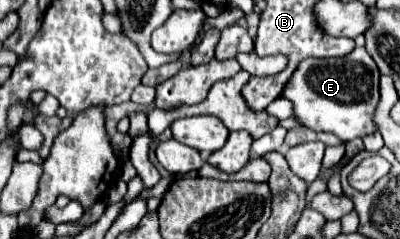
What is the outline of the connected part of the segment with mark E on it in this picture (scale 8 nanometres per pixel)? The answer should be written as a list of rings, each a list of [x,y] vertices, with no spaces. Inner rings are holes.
[[[356,48],[342,58],[302,60],[280,96],[294,104],[294,118],[302,126],[314,132],[330,132],[340,140],[350,142],[376,130],[372,114],[378,104],[378,78],[380,72],[376,62],[364,48]]]

